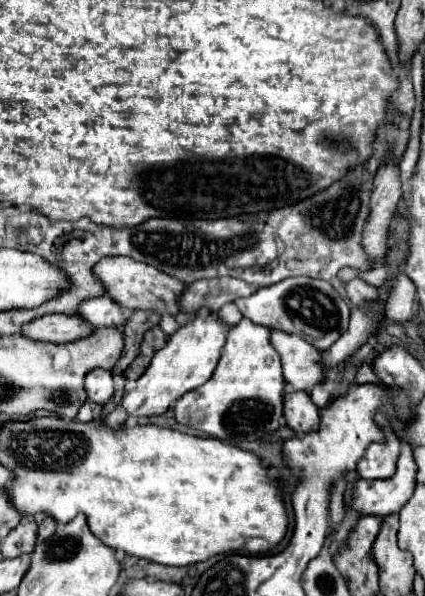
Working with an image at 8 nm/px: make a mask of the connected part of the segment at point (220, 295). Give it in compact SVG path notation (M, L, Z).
M231 276L223 278L211 278L211 280L197 280L187 286L185 294L179 300L181 314L187 318L193 318L197 310L209 310L219 312L219 308L225 302L233 302L241 296L253 294L257 288Z

